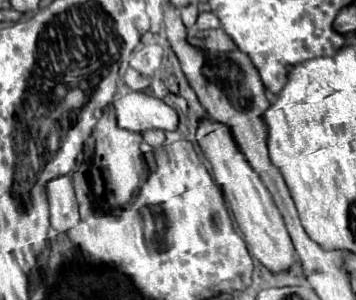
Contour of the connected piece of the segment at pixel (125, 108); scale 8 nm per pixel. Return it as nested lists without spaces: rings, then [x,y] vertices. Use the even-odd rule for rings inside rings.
[[[132,91],[114,101],[118,125],[128,131],[174,131],[178,127],[178,113],[162,99],[146,95],[142,91]]]

